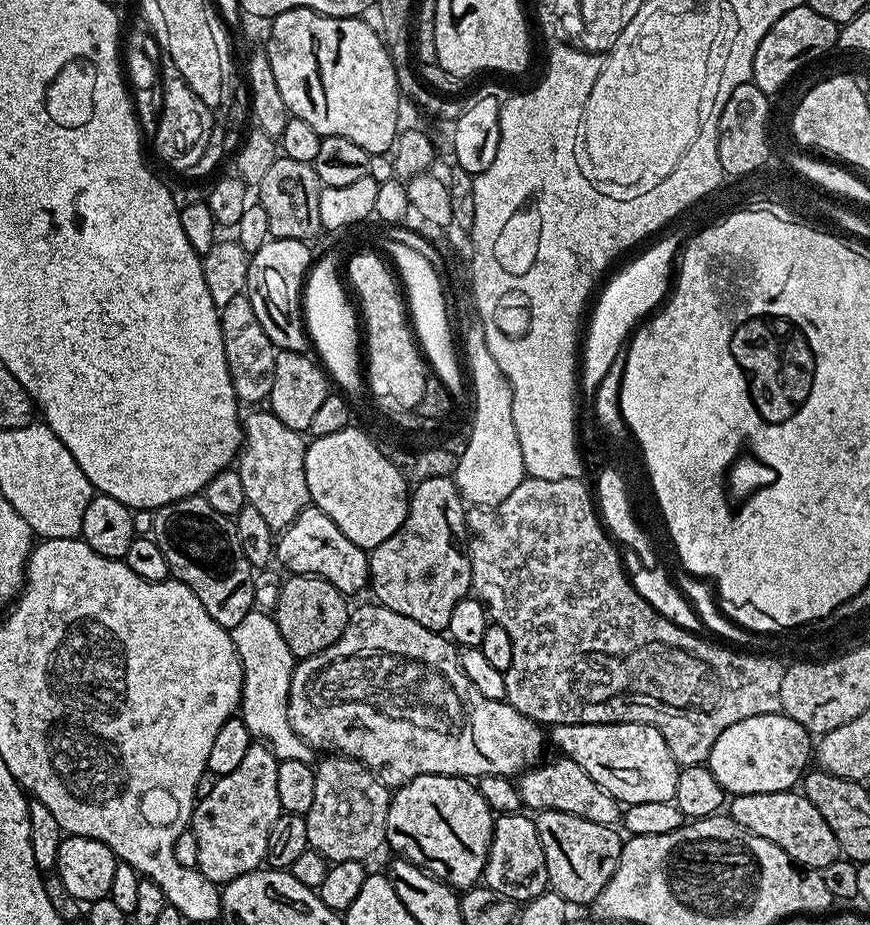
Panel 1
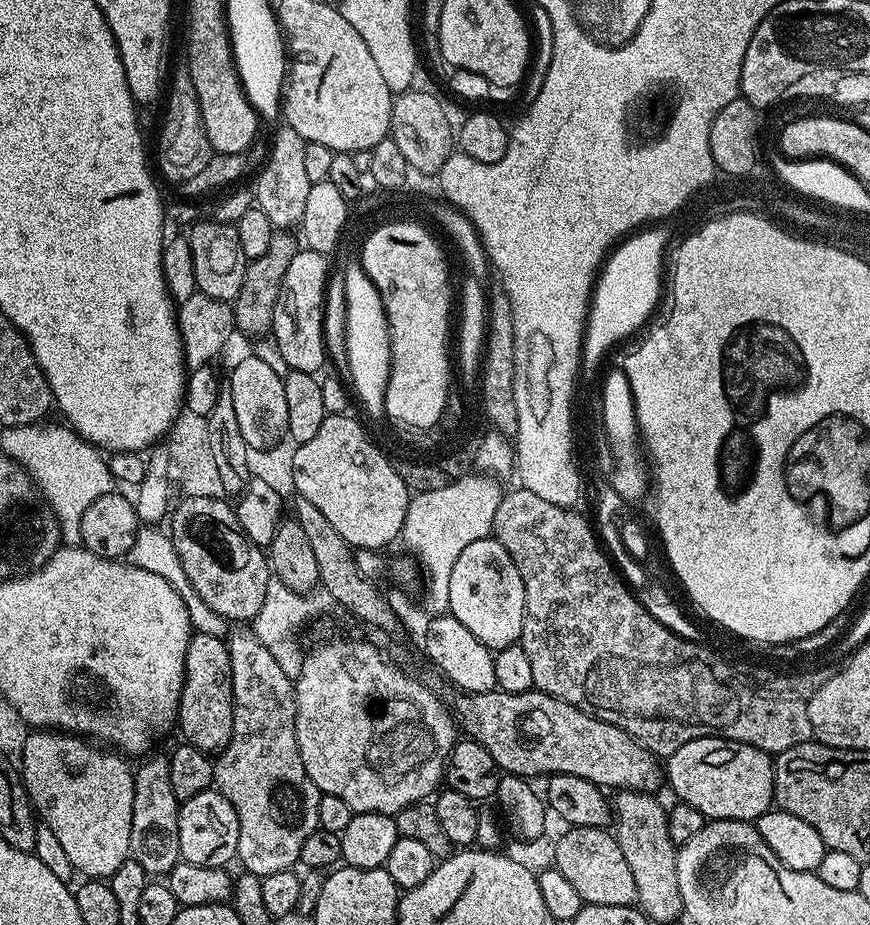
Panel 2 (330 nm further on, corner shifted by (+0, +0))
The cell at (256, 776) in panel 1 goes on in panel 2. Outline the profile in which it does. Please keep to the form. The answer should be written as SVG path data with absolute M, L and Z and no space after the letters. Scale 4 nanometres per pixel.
M252 630L233 631L227 637L230 666L232 667L232 705L234 706L234 730L223 752L215 757L215 791L221 792L234 806L238 814L239 867L261 878L270 874L289 871L300 859L302 842L318 827L318 802L322 793L314 786L306 766L302 766L302 754L298 754L298 738L294 730L296 717L296 686L278 666Z

